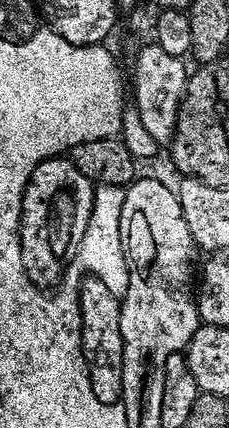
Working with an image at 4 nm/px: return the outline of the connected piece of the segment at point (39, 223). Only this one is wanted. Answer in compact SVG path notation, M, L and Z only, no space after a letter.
M65 155L49 157L31 171L31 179L21 196L21 258L34 285L56 286L65 264L76 255L77 244L84 242L91 219L94 188L87 175Z

